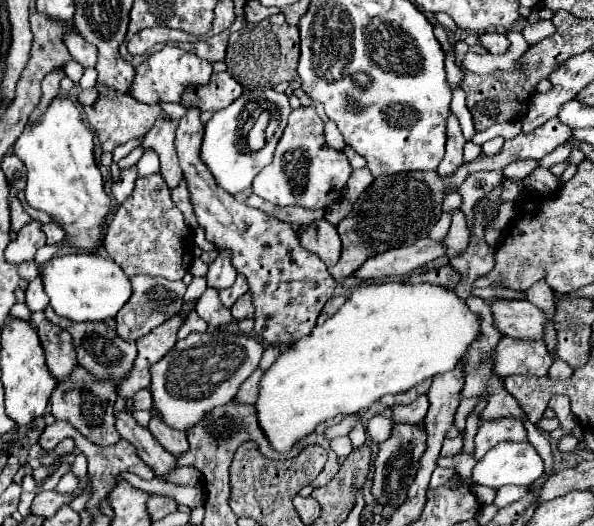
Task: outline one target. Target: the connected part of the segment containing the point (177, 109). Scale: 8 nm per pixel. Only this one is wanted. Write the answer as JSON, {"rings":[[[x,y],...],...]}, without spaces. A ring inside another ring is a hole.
{"rings":[[[171,103],[171,105],[161,105],[161,109],[171,117],[171,119],[175,119],[175,121],[179,121],[183,115],[185,115],[185,111],[187,111],[187,107],[185,105],[181,105],[181,103]]]}

